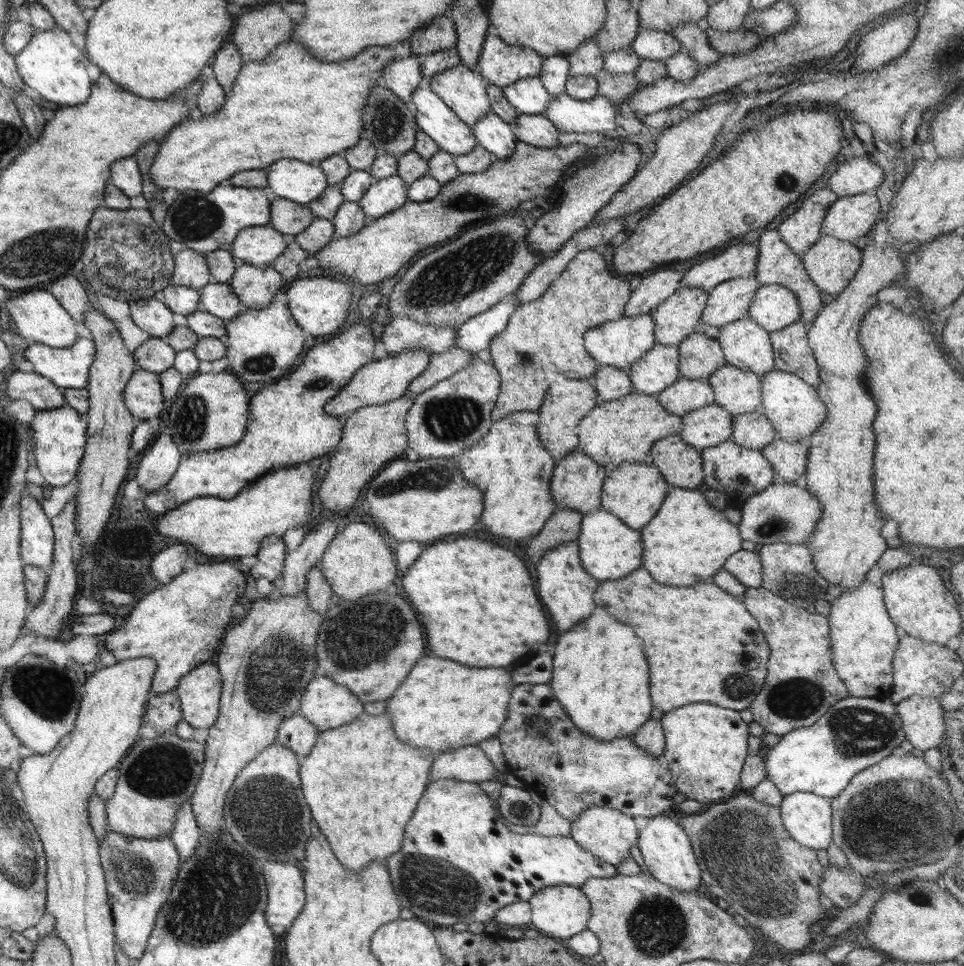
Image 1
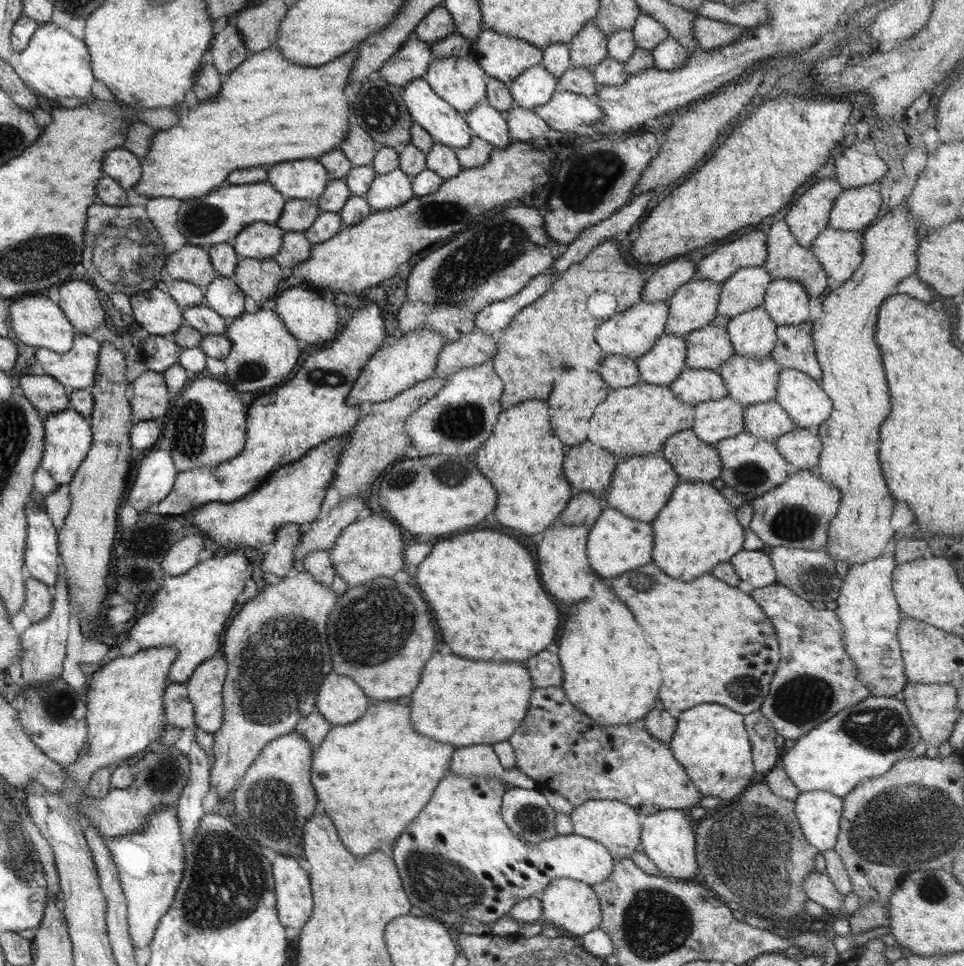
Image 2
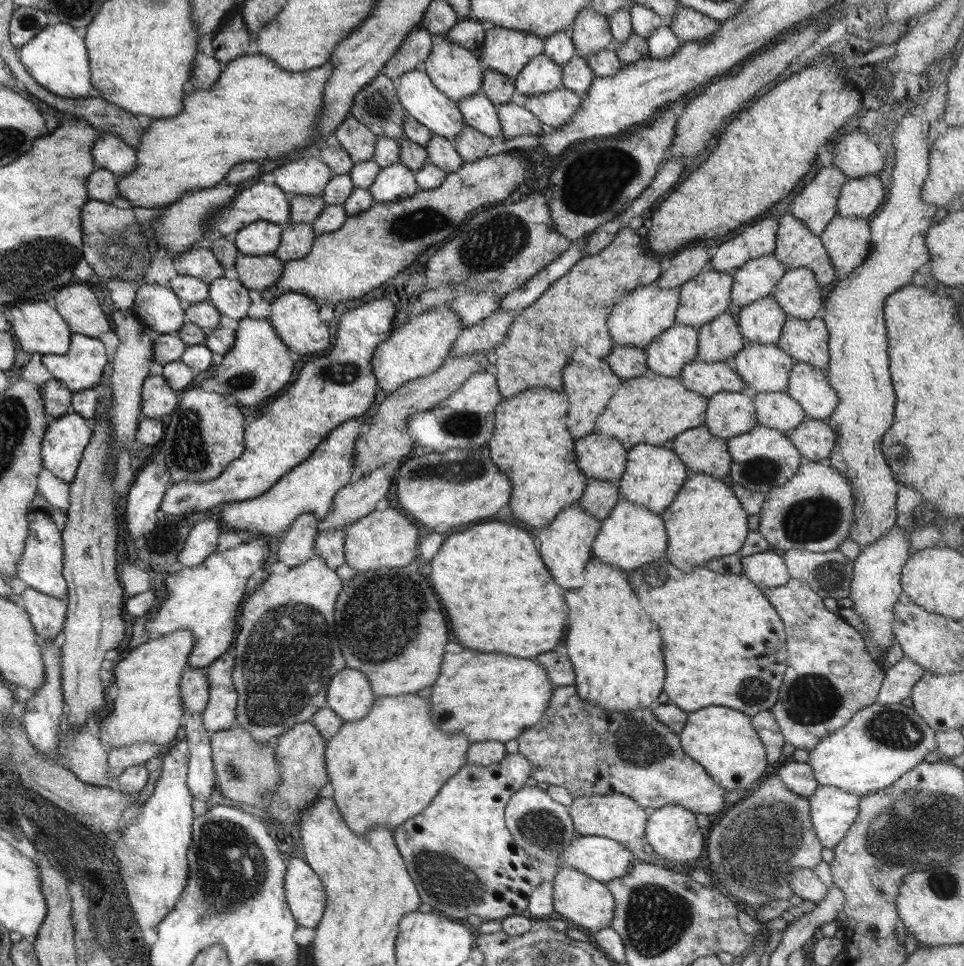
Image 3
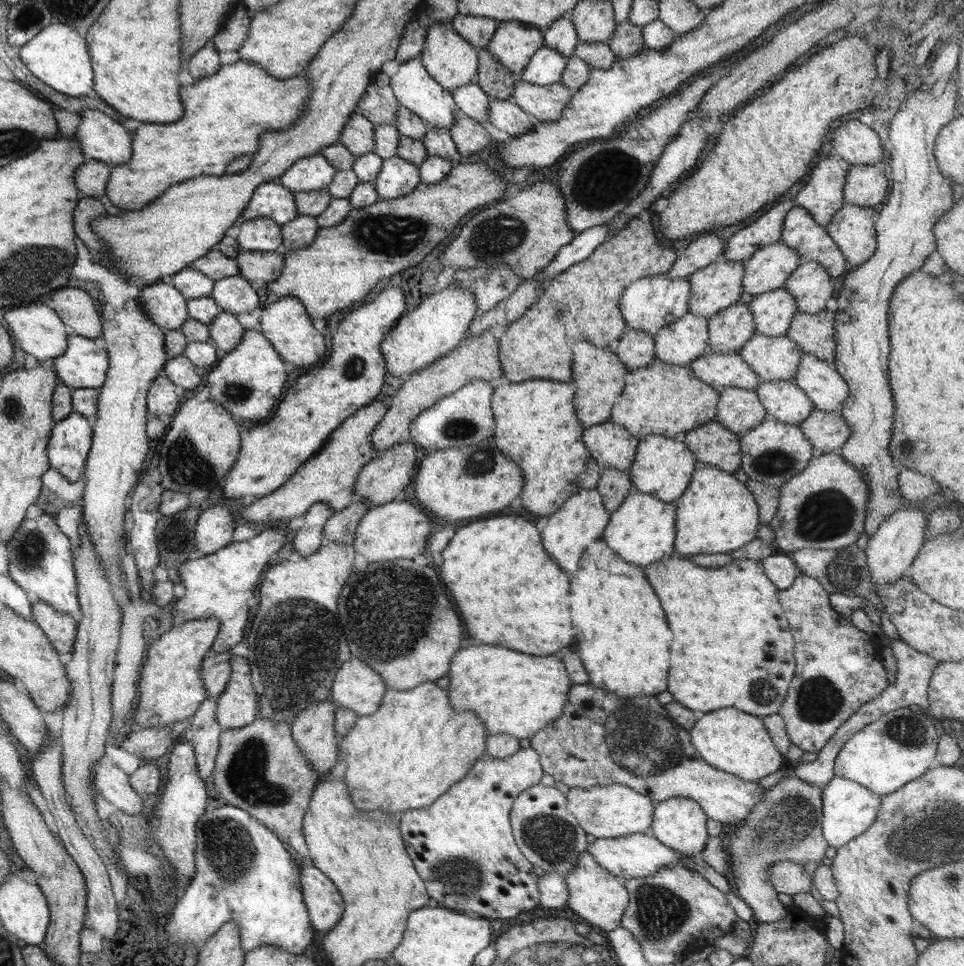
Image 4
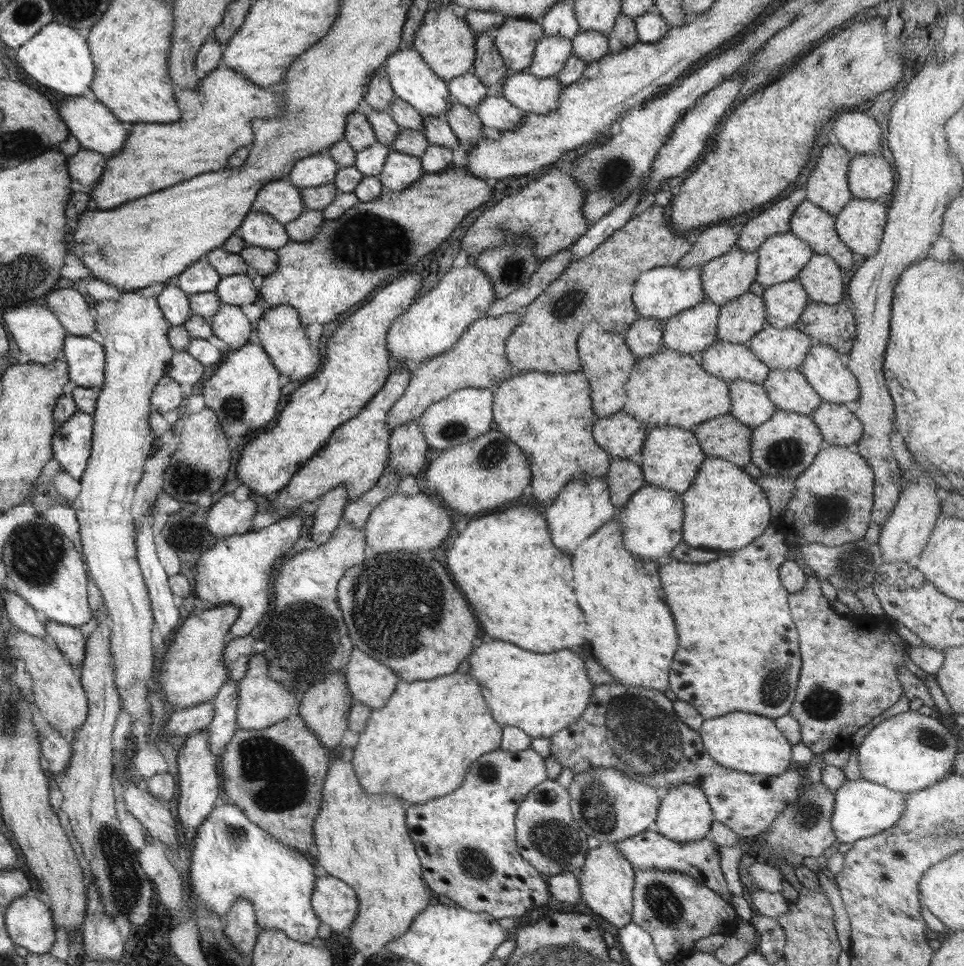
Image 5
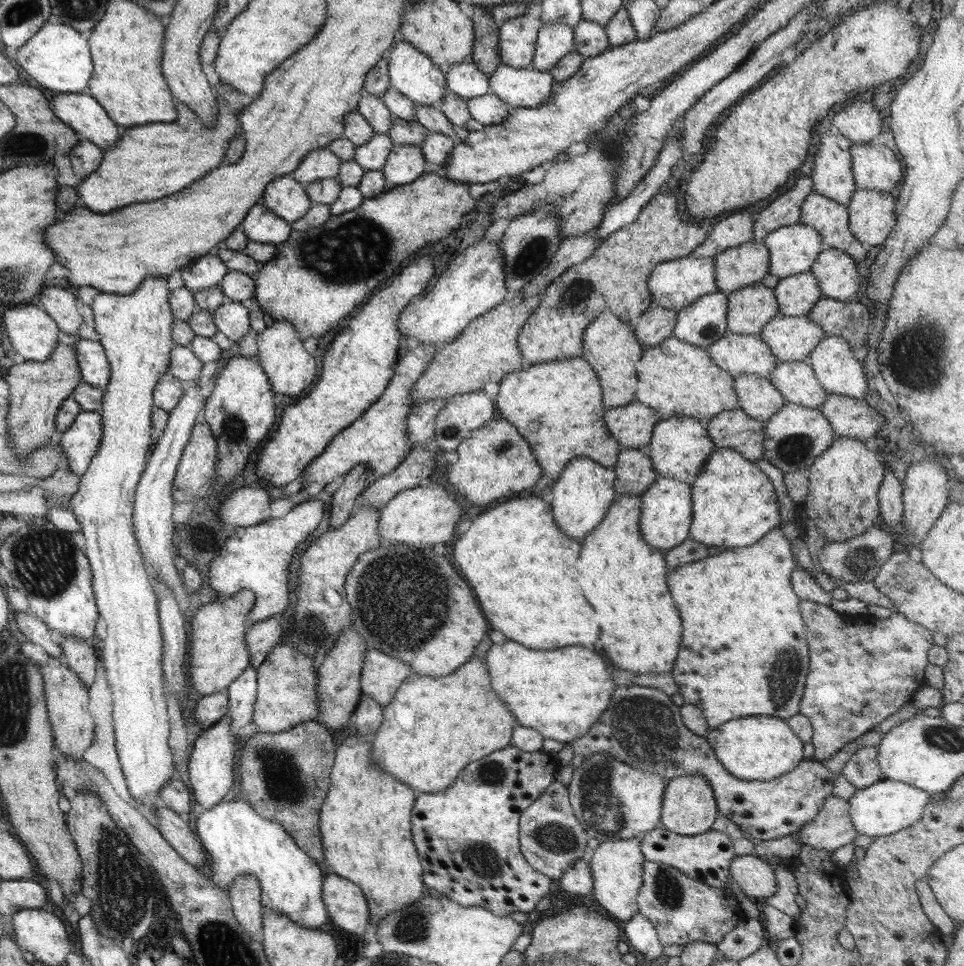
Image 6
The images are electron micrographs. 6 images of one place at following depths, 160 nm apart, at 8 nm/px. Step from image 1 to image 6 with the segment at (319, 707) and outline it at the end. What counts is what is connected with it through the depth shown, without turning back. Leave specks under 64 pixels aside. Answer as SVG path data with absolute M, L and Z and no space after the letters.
M368 650L362 663L361 694L385 707L412 673L409 664L378 650Z

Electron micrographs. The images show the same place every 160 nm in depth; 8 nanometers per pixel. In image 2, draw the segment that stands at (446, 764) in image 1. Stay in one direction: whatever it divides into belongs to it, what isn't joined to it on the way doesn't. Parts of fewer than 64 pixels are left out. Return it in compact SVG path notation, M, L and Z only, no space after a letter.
M475 744L454 749L450 759L449 773L458 776L495 778L505 784L512 784L513 787L526 789L539 787L533 778L526 776L518 768L504 768L494 753L493 745L490 744Z

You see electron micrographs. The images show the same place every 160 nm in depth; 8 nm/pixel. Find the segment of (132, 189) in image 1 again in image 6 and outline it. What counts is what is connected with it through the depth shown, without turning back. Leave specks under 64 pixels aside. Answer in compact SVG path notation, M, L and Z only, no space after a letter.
M56 92L51 102L58 118L73 127L80 140L93 142L104 151L117 144L124 132L92 94Z

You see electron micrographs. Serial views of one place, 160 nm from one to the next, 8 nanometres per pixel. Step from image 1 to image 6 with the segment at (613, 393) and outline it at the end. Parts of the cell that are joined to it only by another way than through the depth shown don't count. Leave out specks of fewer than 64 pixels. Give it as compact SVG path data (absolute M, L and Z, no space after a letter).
M652 306L642 313L633 323L633 331L644 349L664 342L673 336L677 323L677 312L661 306Z

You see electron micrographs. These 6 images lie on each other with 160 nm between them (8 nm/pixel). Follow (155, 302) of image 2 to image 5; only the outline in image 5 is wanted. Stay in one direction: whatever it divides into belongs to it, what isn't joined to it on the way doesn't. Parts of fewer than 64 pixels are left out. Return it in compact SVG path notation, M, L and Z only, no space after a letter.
M173 282L158 293L158 303L171 327L184 325L194 315L189 296Z

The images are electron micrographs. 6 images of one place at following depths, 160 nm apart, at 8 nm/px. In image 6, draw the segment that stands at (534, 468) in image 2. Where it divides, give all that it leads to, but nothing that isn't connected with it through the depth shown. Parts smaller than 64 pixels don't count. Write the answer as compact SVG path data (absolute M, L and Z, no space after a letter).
M581 356L528 365L526 369L508 373L500 381L496 406L502 418L510 422L522 438L530 443L532 454L542 467L543 475L555 482L560 479L564 467L574 458L590 458L606 468L613 468L617 463L617 456L622 447L606 429L606 408L602 402L602 387L598 375Z

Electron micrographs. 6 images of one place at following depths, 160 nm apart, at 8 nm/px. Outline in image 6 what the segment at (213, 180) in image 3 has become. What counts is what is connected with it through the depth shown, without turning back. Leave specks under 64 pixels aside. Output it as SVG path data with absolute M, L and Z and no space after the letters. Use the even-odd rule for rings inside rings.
M221 80L215 89L218 90L218 98L222 98L219 104L220 117L217 118L216 125L207 127L188 105L178 101L178 122L172 123L176 128L172 128L167 123L160 124L160 122L126 128L125 133L117 142L118 146L112 146L104 151L98 170L89 174L83 179L82 184L76 187L60 187L58 208L62 212L72 210L74 206L78 206L78 200L80 200L78 194L82 194L82 204L86 208L108 214L128 204L150 202L150 200L158 200L174 192L180 192L193 182L200 181L206 173L224 164L229 142L240 134L236 126L241 126L240 112L243 108L232 108L226 99L228 93L239 94L227 82ZM170 128L178 130L182 136L170 136L172 134Z

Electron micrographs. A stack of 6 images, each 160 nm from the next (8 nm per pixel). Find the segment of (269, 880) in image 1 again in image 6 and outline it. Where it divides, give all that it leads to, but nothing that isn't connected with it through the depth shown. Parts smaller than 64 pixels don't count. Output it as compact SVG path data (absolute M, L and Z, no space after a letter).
M338 874L323 878L322 901L329 921L350 934L362 935L370 925L370 910L366 896L357 884Z

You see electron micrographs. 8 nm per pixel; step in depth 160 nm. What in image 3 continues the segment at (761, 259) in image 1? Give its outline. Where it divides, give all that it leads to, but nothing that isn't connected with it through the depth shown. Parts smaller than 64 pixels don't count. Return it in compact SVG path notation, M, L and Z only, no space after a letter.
M785 214L778 221L773 254L786 268L811 270L821 287L839 276L819 236L793 215Z

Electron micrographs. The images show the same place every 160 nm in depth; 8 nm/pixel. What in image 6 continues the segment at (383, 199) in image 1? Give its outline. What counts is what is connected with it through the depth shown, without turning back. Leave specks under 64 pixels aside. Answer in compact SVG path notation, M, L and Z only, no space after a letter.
M393 145L382 174L389 187L405 185L418 180L426 168L426 160L419 146Z

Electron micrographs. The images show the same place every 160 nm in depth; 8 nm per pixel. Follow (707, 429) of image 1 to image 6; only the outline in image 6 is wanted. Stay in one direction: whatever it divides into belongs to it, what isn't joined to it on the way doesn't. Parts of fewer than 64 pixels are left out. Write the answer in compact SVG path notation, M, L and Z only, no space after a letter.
M744 374L733 380L739 408L758 421L768 421L786 404L782 393L767 379Z

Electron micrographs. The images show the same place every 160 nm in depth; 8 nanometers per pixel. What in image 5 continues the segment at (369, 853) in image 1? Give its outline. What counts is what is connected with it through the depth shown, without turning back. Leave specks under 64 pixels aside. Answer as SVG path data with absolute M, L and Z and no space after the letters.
M450 674L450 676L441 676L427 681L404 682L399 680L396 689L394 690L394 693L390 695L386 706L371 710L364 730L359 734L358 744L354 748L354 755L351 763L354 772L360 781L361 787L364 788L368 794L393 794L394 796L401 798L407 806L412 804L422 804L454 792L459 785L463 784L464 777L469 771L469 767L477 758L480 758L484 753L498 750L501 738L502 728L494 722L491 710L488 708L488 705L482 696L481 687L472 676L468 676L468 674Z

